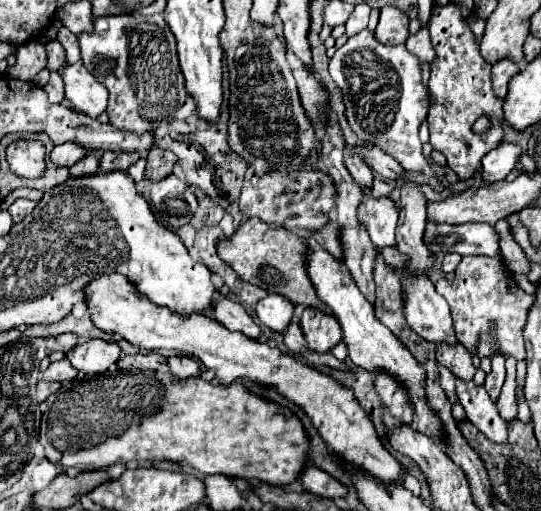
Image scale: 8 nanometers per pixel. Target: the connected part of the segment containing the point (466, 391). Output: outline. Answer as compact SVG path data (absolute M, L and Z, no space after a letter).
M456 378L456 394L458 394L458 402L466 410L466 418L480 432L484 432L492 442L498 442L498 444L508 440L506 422L500 418L498 408L488 396L484 386L476 386L474 382L464 382Z

